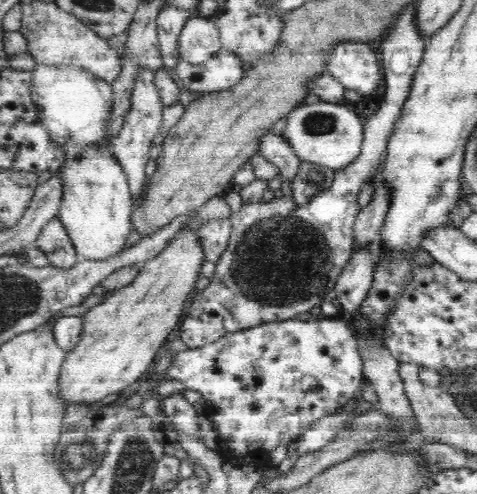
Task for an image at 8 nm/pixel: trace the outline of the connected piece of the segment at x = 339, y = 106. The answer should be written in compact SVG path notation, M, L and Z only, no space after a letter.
M320 101L315 104L298 105L289 114L281 138L289 144L297 159L338 171L350 163L355 163L361 154L363 121L360 120L363 117L361 112L356 114L344 103Z

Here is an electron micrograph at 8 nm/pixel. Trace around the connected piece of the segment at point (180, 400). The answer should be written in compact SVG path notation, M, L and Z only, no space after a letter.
M182 392L170 394L170 396L162 397L161 407L174 423L174 428L180 433L188 433L188 435L200 435L200 424L198 423L199 414L192 404L182 397Z

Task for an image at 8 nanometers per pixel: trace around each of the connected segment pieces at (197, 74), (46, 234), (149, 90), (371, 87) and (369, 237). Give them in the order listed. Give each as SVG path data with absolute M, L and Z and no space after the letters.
M222 48L198 66L181 59L174 78L181 88L186 88L196 96L203 92L216 94L241 82L244 77L244 62L245 59Z
M54 217L37 236L36 247L46 253L56 268L72 268L81 258L59 218Z
M143 71L139 80L135 84L135 92L131 96L131 107L127 112L124 124L120 132L114 136L111 148L116 154L119 164L123 171L127 173L127 180L131 187L131 196L137 196L145 188L146 164L150 162L149 150L153 143L154 136L158 134L158 129L162 124L162 113L164 106L162 104L158 88L155 84L157 72Z
M348 43L333 49L329 73L346 89L370 96L382 80L376 51L364 44Z
M382 182L376 184L370 202L356 215L353 251L357 251L362 245L370 244L378 237L378 231L383 225L391 203L390 191Z

